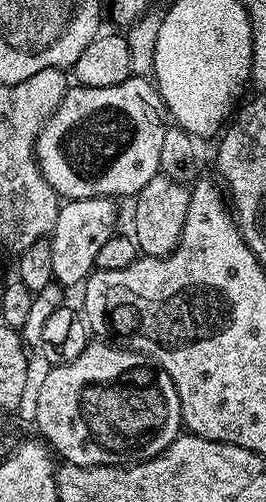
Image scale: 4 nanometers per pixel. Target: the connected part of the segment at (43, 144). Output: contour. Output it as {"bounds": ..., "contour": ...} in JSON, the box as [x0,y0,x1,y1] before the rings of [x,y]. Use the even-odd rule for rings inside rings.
{"bounds":[36,75,166,201],"contour":[[[133,75],[114,87],[76,85],[69,88],[68,94],[58,105],[54,115],[50,115],[36,140],[36,161],[46,183],[54,187],[57,197],[69,201],[85,201],[87,197],[135,198],[142,187],[146,187],[146,183],[150,183],[150,179],[160,173],[162,135],[166,128],[163,109],[164,100],[160,98],[160,90],[148,77]],[[110,107],[116,109],[116,115],[108,115],[108,121],[124,121],[124,125],[128,127],[138,127],[134,135],[134,139],[138,137],[138,141],[134,141],[128,151],[122,151],[122,161],[116,161],[112,165],[104,181],[88,181],[84,161],[106,137],[102,131],[98,131],[98,127],[102,127],[100,123],[104,123],[106,111]]]}

